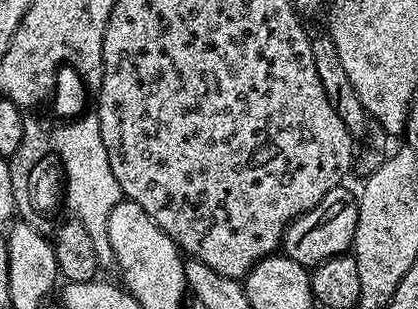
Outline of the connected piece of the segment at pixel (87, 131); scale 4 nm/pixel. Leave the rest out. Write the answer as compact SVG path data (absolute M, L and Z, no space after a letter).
M85 112L80 117L66 121L56 131L52 131L52 149L65 168L65 198L67 206L74 210L76 221L87 228L91 240L99 244L107 243L107 216L123 200L119 180L111 172L107 160L107 148L103 148L103 136L99 132L96 113Z

